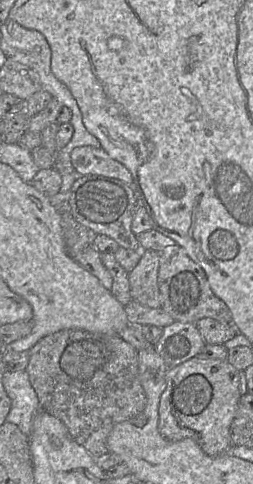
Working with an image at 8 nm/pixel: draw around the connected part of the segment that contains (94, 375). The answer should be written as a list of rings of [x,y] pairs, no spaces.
[[[64,329],[40,339],[29,353],[26,372],[41,410],[60,419],[72,438],[94,457],[109,452],[106,439],[115,424],[145,408],[138,351],[119,335]]]

